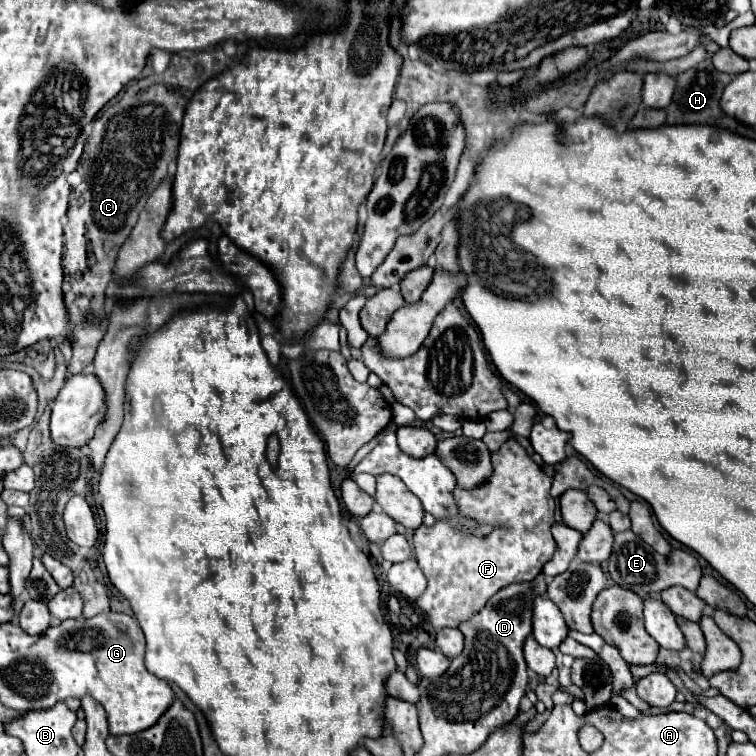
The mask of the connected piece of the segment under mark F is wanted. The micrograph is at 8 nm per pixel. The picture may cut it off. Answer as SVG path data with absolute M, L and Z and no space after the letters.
M515 440L505 442L499 452L491 454L491 462L493 476L485 484L473 490L455 490L459 510L465 518L473 518L481 524L491 524L495 528L489 538L477 540L465 534L457 534L457 530L453 530L447 522L435 522L429 528L419 526L413 534L417 562L427 578L427 590L417 598L417 606L427 614L429 622L435 628L457 628L463 620L469 620L473 614L477 614L481 606L485 606L485 602L501 588L509 584L531 582L543 570L545 562L553 556L555 542L551 536L551 526L555 522L555 500L549 494L553 480L527 456L523 446L519 446L519 442Z

